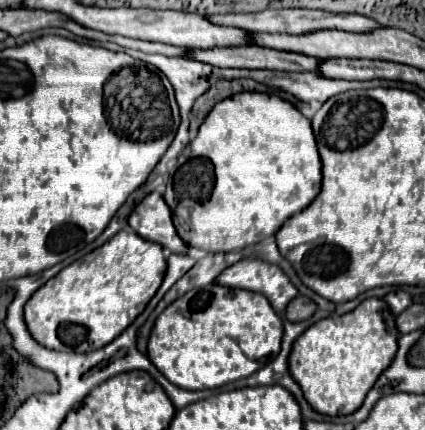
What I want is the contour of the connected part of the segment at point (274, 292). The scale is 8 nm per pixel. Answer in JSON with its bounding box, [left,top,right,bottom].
[215,256,297,316]

